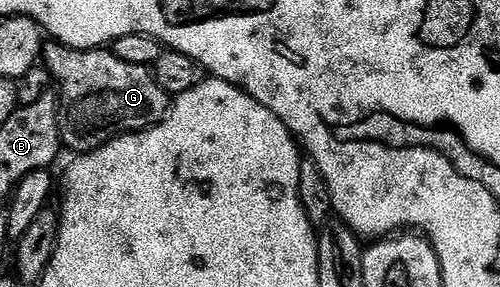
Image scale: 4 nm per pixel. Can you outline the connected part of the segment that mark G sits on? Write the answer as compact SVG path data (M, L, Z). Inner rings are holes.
M52 40L43 47L42 62L58 87L61 143L77 155L89 154L121 134L157 126L168 117L170 95L158 84L155 73L147 66L118 60L111 49L74 50Z

